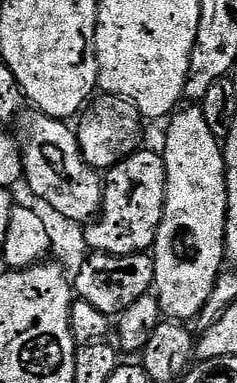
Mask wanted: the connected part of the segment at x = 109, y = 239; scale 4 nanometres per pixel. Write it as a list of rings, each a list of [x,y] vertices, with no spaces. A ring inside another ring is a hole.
[[[137,150],[120,159],[106,175],[103,203],[94,221],[87,224],[85,240],[89,252],[101,255],[134,255],[156,246],[158,225],[164,212],[166,169],[164,156],[152,151]]]

